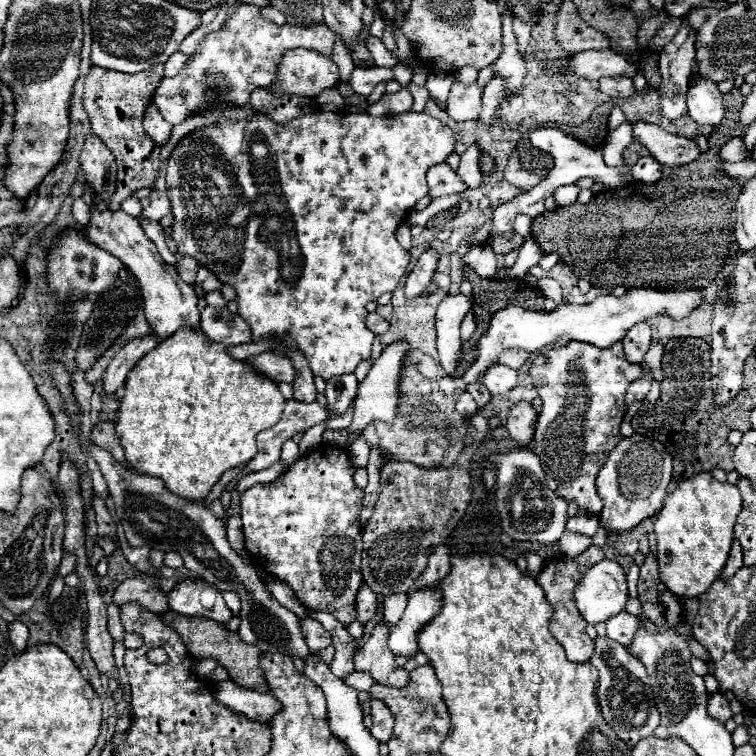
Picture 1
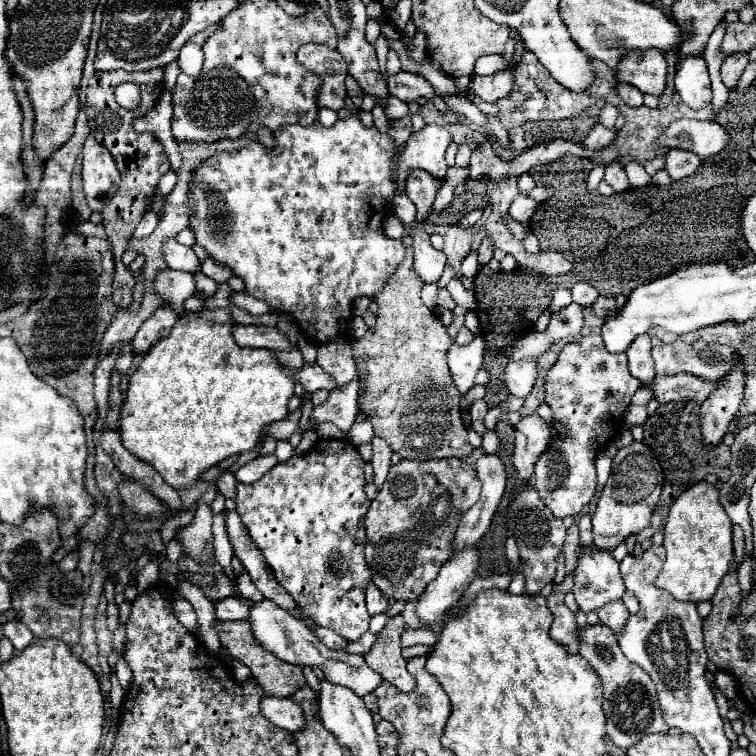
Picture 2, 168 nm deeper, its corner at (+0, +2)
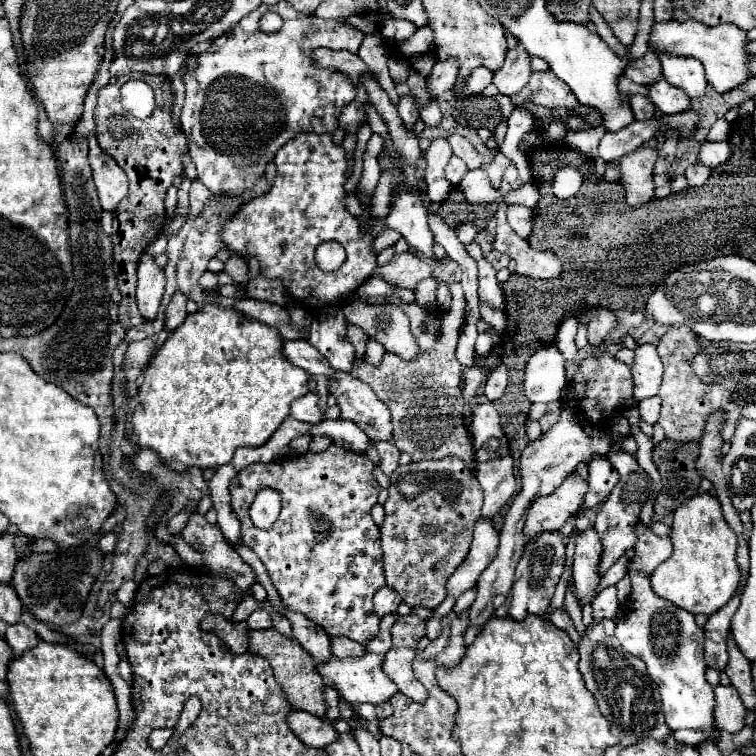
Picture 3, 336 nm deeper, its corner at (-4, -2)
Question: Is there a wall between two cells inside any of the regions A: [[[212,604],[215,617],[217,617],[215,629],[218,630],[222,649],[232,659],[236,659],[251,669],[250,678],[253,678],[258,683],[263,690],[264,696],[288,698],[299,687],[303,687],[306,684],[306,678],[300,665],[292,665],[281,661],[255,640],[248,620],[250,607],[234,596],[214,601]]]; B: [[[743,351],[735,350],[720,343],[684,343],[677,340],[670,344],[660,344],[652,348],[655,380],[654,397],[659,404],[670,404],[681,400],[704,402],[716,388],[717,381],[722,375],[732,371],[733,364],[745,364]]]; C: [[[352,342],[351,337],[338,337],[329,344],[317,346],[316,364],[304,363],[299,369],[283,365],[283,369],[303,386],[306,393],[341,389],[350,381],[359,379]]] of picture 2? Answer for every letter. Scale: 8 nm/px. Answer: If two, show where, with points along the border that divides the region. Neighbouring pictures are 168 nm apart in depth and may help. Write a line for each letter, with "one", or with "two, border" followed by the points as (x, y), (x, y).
A: two, border (217, 620), (232, 620), (247, 620)
B: two, border (655, 377), (683, 371), (716, 381)
C: two, border (316, 364), (326, 372), (336, 387)

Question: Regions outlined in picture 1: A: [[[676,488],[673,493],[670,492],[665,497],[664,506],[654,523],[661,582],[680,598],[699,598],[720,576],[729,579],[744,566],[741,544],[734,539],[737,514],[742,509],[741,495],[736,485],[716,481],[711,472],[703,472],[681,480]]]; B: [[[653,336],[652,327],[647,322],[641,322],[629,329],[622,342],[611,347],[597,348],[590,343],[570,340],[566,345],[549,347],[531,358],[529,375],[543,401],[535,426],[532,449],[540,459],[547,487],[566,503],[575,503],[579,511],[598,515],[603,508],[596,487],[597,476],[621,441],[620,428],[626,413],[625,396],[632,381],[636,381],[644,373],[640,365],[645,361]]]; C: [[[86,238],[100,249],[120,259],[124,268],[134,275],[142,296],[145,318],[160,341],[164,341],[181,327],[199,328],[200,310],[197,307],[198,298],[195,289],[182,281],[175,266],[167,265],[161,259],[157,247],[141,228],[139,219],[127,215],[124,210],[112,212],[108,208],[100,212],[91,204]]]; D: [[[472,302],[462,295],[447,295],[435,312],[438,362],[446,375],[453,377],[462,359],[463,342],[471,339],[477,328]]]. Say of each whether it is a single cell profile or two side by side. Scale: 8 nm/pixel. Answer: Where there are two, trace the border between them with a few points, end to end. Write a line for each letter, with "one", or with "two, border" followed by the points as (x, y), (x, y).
A: two, border (734, 539), (720, 573), (721, 575)
B: two, border (622, 342), (624, 357), (629, 362), (639, 366)
C: one
D: two, border (471, 311), (462, 319), (458, 327), (459, 336), (463, 341)

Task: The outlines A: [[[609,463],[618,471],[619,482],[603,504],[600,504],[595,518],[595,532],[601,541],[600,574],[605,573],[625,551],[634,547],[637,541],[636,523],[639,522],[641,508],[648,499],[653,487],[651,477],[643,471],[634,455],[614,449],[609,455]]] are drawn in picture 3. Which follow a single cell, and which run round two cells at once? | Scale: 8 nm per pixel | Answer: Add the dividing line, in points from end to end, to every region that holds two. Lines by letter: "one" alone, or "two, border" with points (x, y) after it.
A: one

